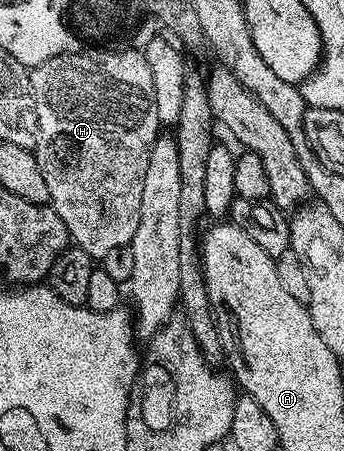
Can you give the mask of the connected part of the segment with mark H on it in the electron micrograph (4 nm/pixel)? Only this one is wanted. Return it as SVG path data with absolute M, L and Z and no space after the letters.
M135 47L62 53L31 69L31 86L35 92L39 128L33 152L37 159L37 167L41 167L41 175L49 186L49 204L57 215L61 215L61 223L65 223L68 238L93 259L102 259L109 255L113 247L130 245L133 235L137 232L137 223L141 223L141 191L145 187L145 170L149 168L149 151L153 151L153 143L161 136L161 122L157 113L157 103L154 101L153 74L149 69L149 63L146 62L145 53Z

